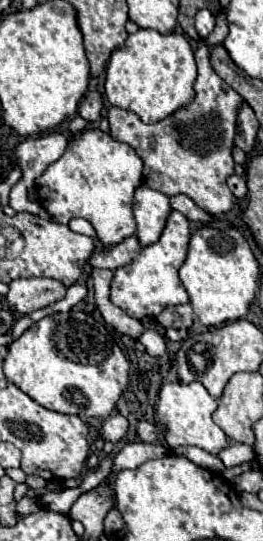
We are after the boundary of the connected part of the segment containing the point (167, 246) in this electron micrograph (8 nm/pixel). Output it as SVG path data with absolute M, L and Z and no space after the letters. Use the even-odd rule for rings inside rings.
M172 210L160 240L150 246L144 246L134 262L114 272L114 280L110 286L110 300L136 320L144 316L156 318L166 306L190 302L190 296L186 294L186 288L182 286L182 280L178 278L178 270L184 264L188 254L188 240L190 240L188 218L182 212Z

